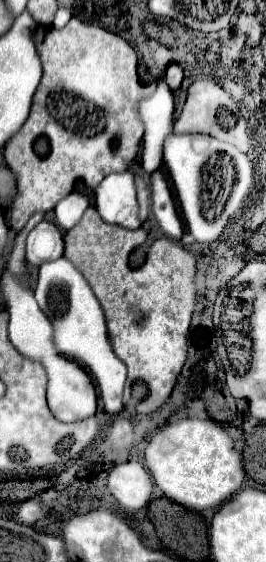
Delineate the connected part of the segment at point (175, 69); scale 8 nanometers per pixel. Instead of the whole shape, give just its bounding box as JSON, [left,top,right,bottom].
[164,63,182,89]

